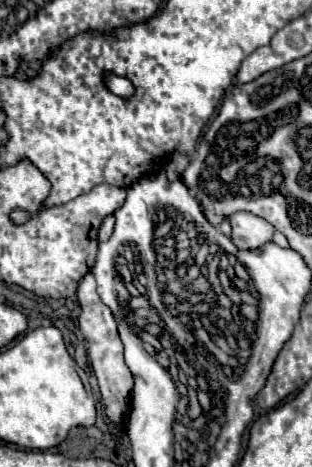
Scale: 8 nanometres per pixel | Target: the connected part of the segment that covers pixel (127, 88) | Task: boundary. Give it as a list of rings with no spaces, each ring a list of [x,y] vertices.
[[[108,74],[106,76],[106,86],[110,92],[114,92],[116,96],[122,96],[122,98],[130,98],[134,94],[134,86],[128,78],[118,78],[114,74]]]

